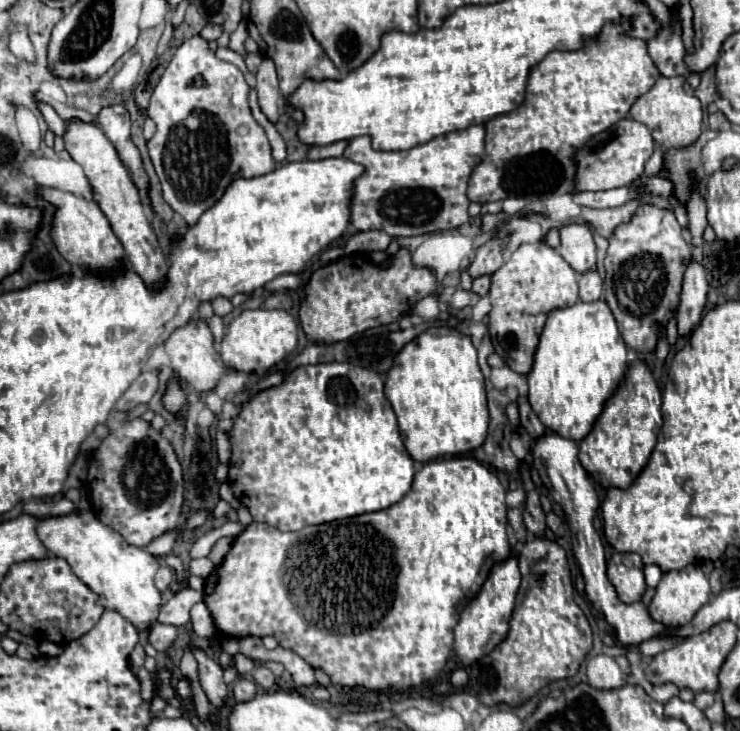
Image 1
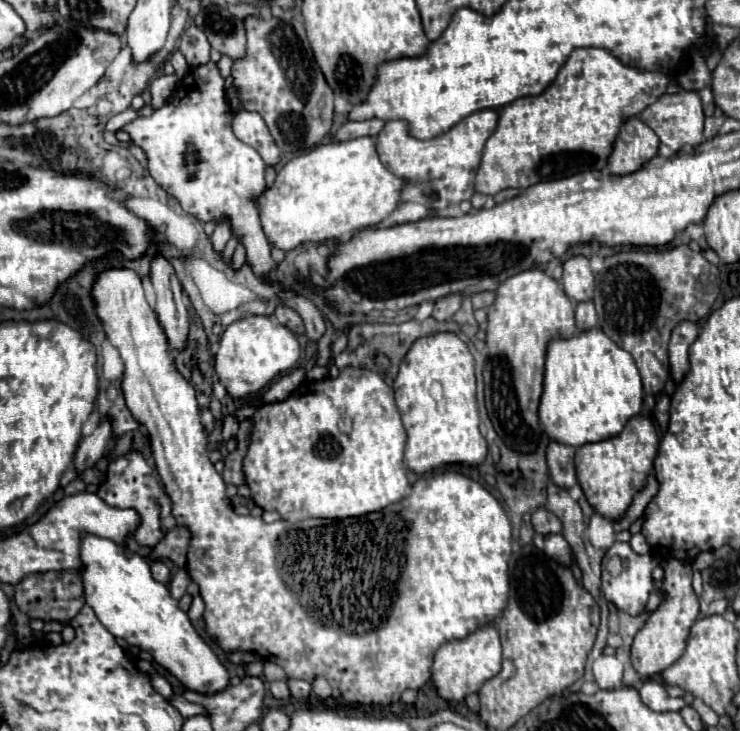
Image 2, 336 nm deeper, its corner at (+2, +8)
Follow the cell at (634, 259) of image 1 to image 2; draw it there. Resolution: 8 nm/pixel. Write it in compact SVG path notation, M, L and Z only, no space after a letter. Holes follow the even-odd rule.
M678 246L666 252L658 250L624 250L614 256L604 258L604 268L596 274L596 312L598 312L598 326L612 338L622 350L628 350L640 370L644 392L658 396L668 380L668 340L670 332L678 322L690 320L698 322L708 316L716 296L720 294L720 272L712 266L700 252L690 250L688 246Z

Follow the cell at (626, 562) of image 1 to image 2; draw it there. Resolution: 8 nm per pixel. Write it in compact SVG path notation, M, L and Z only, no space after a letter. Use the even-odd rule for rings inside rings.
M614 542L614 546L606 552L602 560L602 582L600 590L608 602L612 602L618 610L638 616L646 612L646 602L650 592L654 590L654 580L652 580L652 570L658 566L658 558L654 554L636 554L628 542Z

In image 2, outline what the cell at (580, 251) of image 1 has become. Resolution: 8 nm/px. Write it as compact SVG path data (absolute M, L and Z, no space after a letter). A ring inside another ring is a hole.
M574 256L564 262L562 288L570 300L576 300L576 302L592 300L594 274L590 270L590 262L584 256Z

